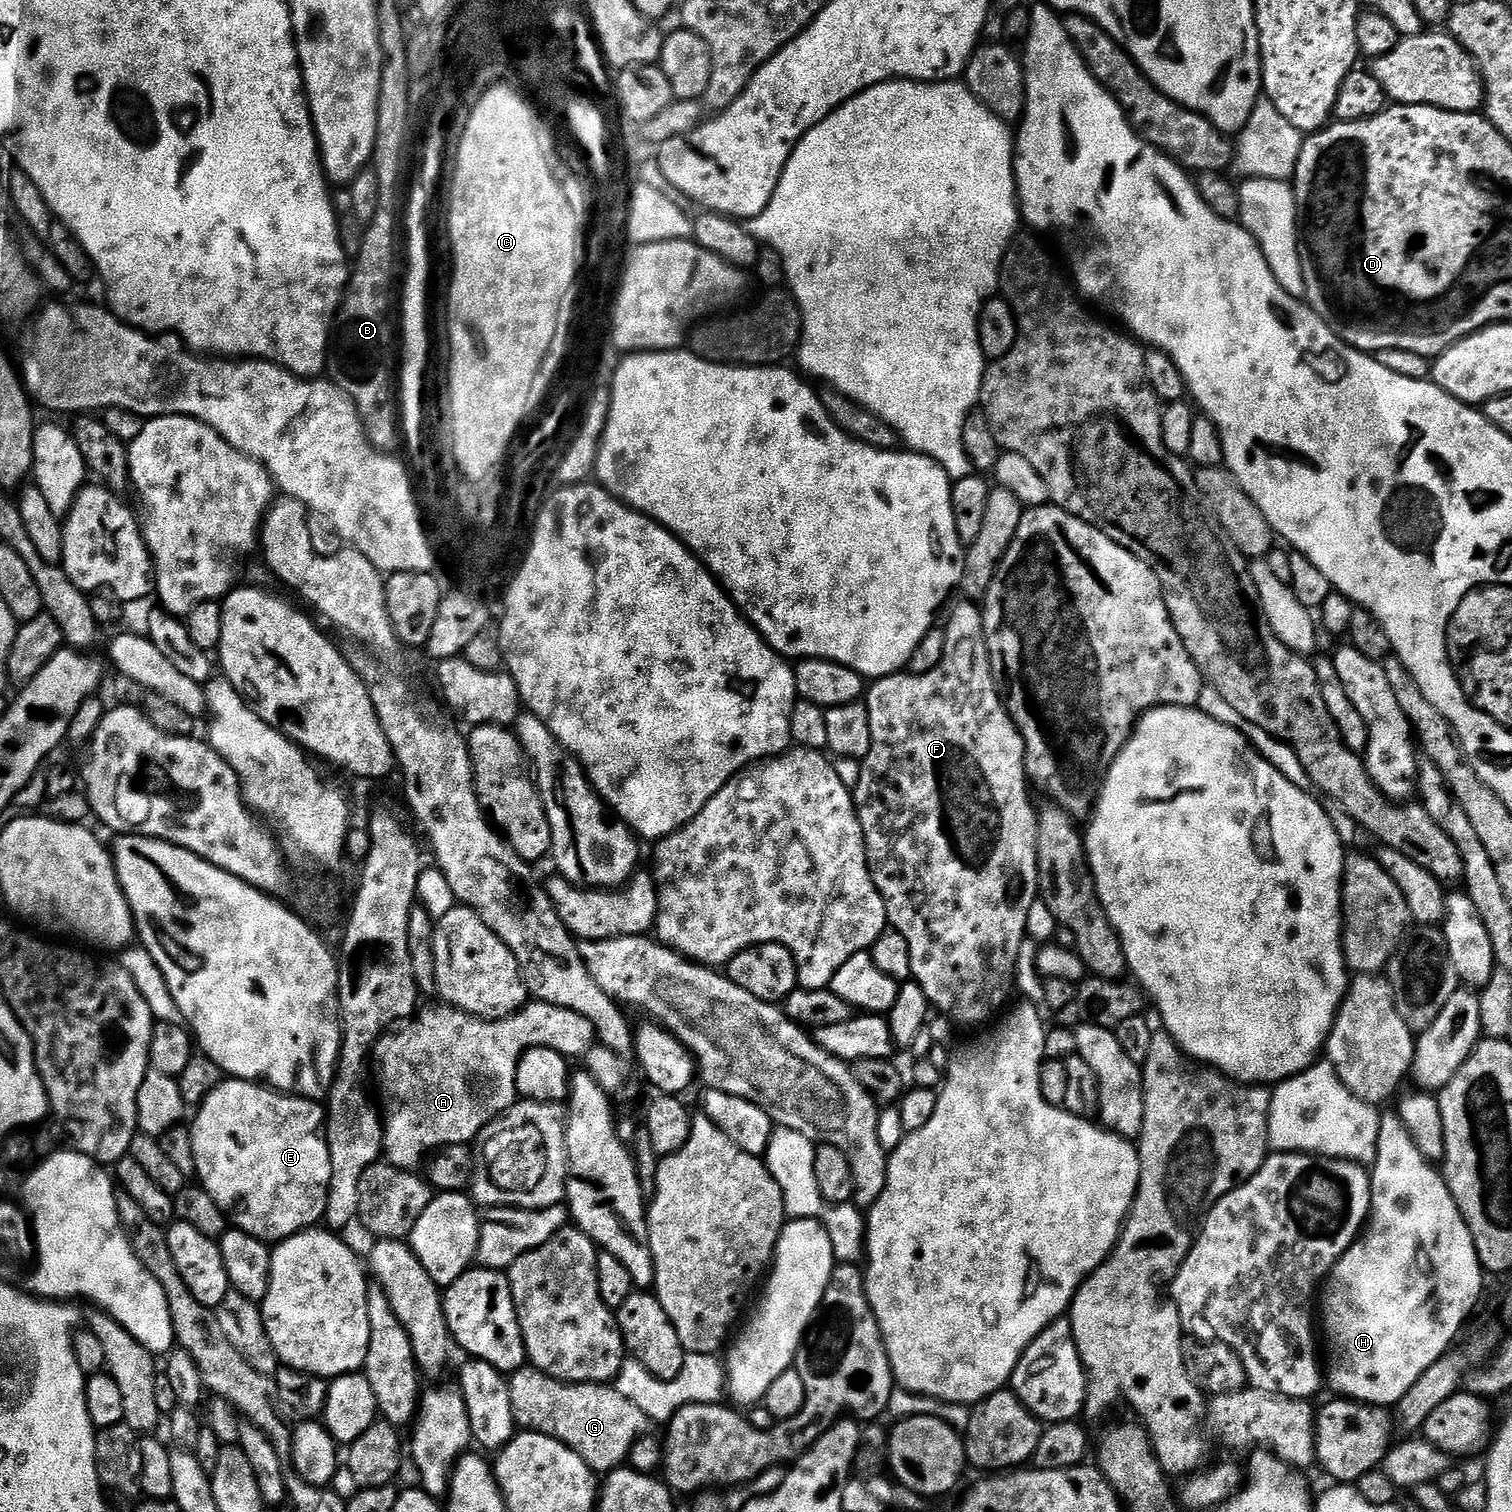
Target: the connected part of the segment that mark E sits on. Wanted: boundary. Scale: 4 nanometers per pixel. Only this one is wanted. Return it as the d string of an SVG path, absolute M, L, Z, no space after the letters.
M224 1078L221 1079L217 1088L204 1099L203 1104L195 1109L195 1112L196 1121L190 1124L190 1131L194 1142L194 1162L196 1163L196 1176L198 1177L199 1187L208 1191L210 1198L214 1198L214 1202L218 1202L218 1206L222 1209L224 1215L228 1217L235 1227L241 1228L243 1232L259 1240L279 1242L319 1225L323 1221L328 1187L330 1186L330 1150L323 1133L326 1112L317 1101L278 1092L260 1082Z

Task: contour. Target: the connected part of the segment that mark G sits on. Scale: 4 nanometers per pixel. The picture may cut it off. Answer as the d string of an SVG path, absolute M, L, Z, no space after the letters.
M525 1366L507 1377L510 1390L510 1406L514 1410L514 1418L521 1429L546 1434L558 1442L562 1442L574 1454L578 1454L589 1468L596 1474L607 1474L623 1465L628 1459L630 1450L638 1436L649 1435L650 1421L630 1399L624 1398L615 1386L608 1384L568 1384L564 1380L556 1380L547 1376L537 1368Z

